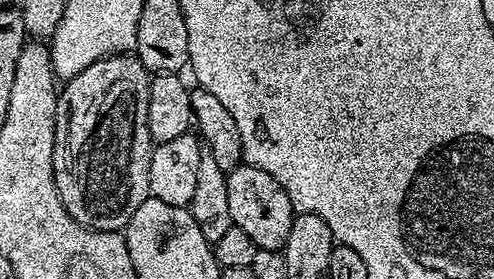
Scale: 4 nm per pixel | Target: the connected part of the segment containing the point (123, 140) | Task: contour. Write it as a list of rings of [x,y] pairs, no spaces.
[[[112,56],[105,57],[99,62],[91,64],[80,75],[75,78],[70,78],[64,83],[63,89],[60,91],[57,100],[57,113],[61,116],[61,130],[55,128],[55,134],[61,134],[61,146],[53,146],[57,152],[57,160],[63,164],[69,164],[67,160],[71,158],[71,140],[77,138],[77,148],[79,152],[75,154],[77,158],[81,158],[77,174],[81,174],[81,218],[77,223],[81,226],[86,226],[89,230],[116,230],[124,231],[125,225],[131,220],[131,216],[135,216],[135,208],[139,208],[139,204],[143,204],[143,200],[150,197],[149,192],[149,169],[151,168],[151,156],[153,155],[153,147],[155,143],[151,140],[151,136],[147,132],[147,100],[149,99],[149,83],[151,75],[146,70],[144,64],[140,62],[136,56]]]

